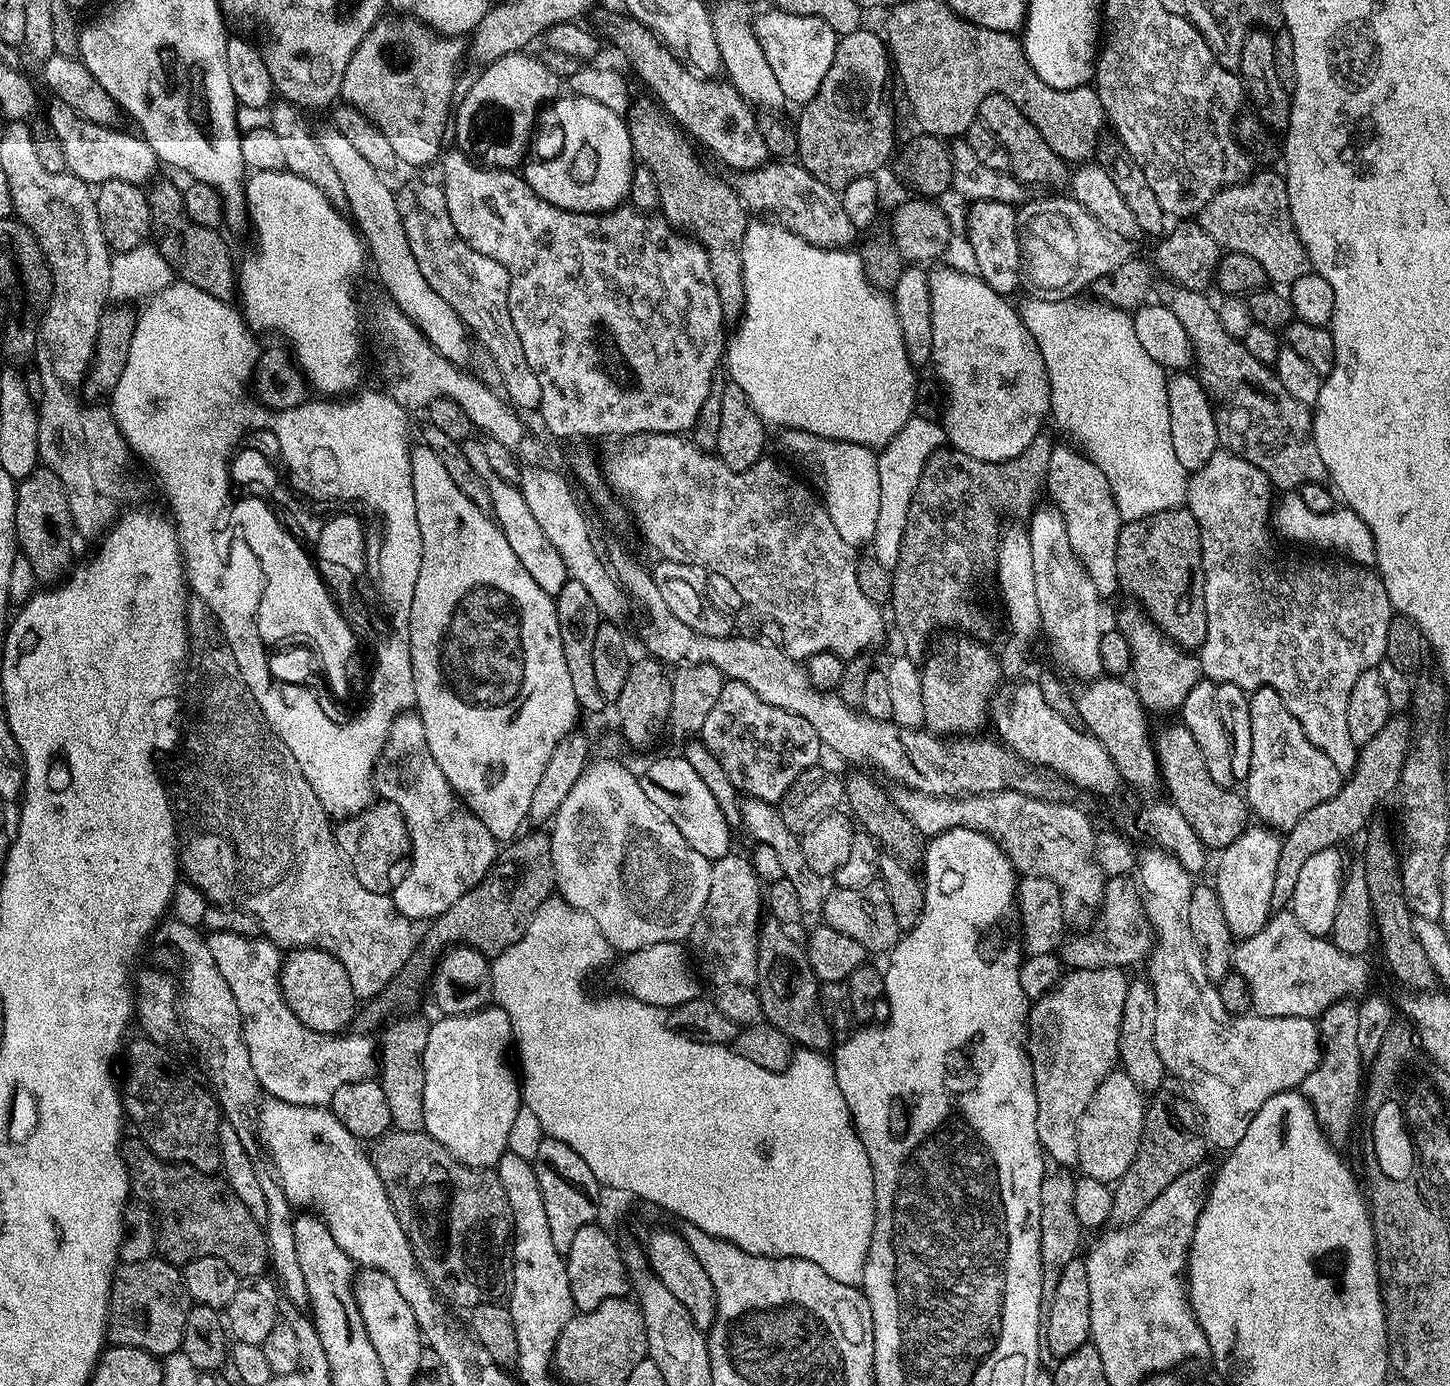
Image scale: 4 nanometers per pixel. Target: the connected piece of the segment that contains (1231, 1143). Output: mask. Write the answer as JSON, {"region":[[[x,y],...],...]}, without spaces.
{"region":[[[1148,846],[1145,852],[1139,853],[1134,876],[1138,881],[1142,915],[1154,933],[1154,943],[1146,957],[1146,979],[1152,984],[1154,1002],[1158,1002],[1158,1015],[1154,1017],[1158,1058],[1162,1058],[1165,1073],[1172,1075],[1173,1072],[1188,1087],[1187,1095],[1204,1125],[1204,1139],[1213,1149],[1230,1150],[1242,1142],[1246,1126],[1274,1094],[1299,1089],[1300,1083],[1318,1066],[1320,1029],[1317,1021],[1307,1016],[1234,1016],[1228,1012],[1226,1006],[1222,1006],[1219,987],[1206,974],[1206,966],[1202,966],[1202,954],[1198,954],[1198,946],[1194,946],[1194,934],[1190,934],[1193,875],[1163,848]]]}

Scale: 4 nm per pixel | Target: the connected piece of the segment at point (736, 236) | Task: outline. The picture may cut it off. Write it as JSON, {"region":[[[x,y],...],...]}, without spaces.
{"region":[[[637,99],[626,113],[635,159],[646,165],[658,181],[659,211],[664,219],[706,250],[706,258],[710,258],[710,274],[714,274],[714,286],[718,286],[718,298],[725,317],[739,317],[744,311],[742,242],[750,223],[749,209],[745,208],[735,187],[715,176],[696,157],[697,149],[677,125],[651,99],[648,100]]]}

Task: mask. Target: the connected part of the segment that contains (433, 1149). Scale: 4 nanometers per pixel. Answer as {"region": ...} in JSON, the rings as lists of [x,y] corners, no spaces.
{"region":[[[393,1131],[381,1136],[371,1145],[370,1155],[378,1178],[382,1178],[394,1214],[410,1242],[414,1258],[437,1293],[449,1305],[457,1304],[465,1310],[503,1301],[512,1282],[514,1218],[510,1198],[506,1198],[506,1190],[502,1190],[502,1182],[495,1171],[471,1168],[458,1162],[426,1131]]]}

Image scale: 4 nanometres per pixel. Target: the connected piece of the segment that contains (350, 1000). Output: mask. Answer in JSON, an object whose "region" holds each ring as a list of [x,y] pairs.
{"region":[[[293,948],[283,957],[280,965],[280,985],[282,994],[294,1010],[294,1014],[310,1030],[340,1034],[356,1016],[358,998],[346,974],[346,966],[334,958],[334,954],[324,952],[321,948]]]}

